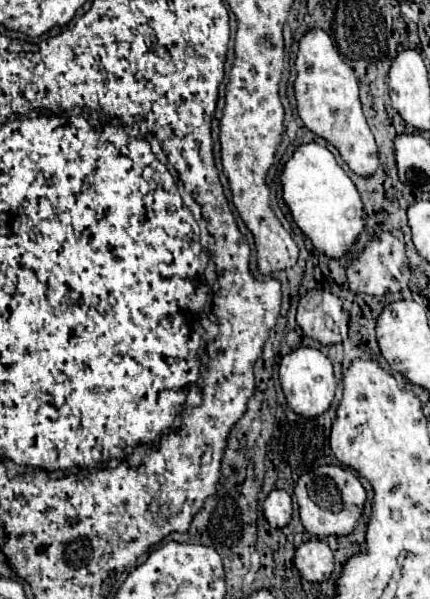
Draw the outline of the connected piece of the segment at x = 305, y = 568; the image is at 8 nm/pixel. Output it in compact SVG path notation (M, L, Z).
M304 541L294 553L294 565L306 581L320 583L334 571L334 555L324 541Z

